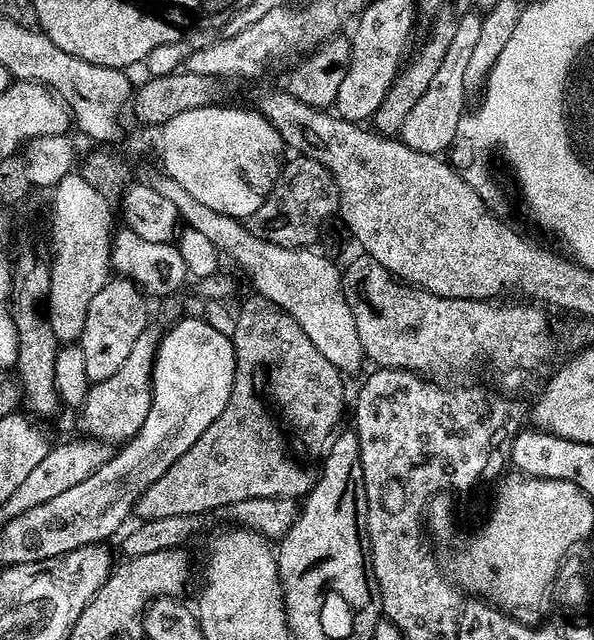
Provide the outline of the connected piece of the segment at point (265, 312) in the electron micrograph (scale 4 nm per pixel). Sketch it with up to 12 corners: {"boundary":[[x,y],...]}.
{"boundary":[[280,306],[236,315],[232,394],[146,520],[304,497],[344,375]]}

